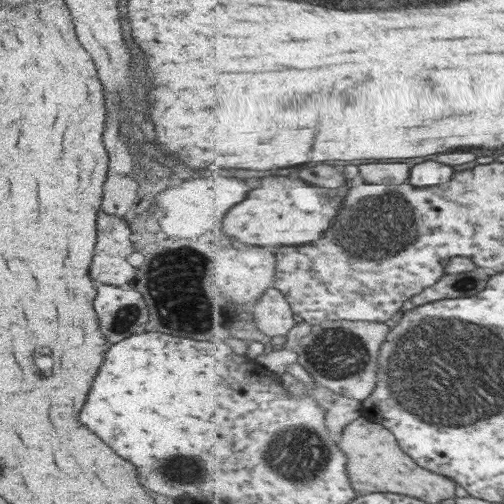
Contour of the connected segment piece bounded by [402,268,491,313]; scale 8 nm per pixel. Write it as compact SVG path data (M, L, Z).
M477 268L469 273L446 274L434 286L405 303L402 313L439 300L461 299L463 296L477 296L491 276L485 268Z

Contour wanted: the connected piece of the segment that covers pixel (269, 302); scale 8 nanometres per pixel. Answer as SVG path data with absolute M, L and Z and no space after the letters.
M277 288L267 290L253 306L253 313L258 329L269 337L287 337L291 328L297 326L293 309Z

